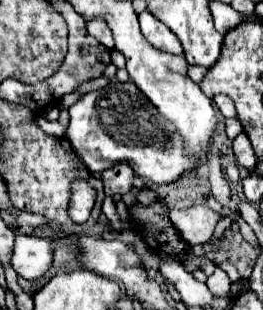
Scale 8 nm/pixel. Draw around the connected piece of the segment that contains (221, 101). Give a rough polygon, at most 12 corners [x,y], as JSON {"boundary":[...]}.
{"boundary":[[215,95],[213,101],[223,117],[235,117],[235,107],[227,95]]}

